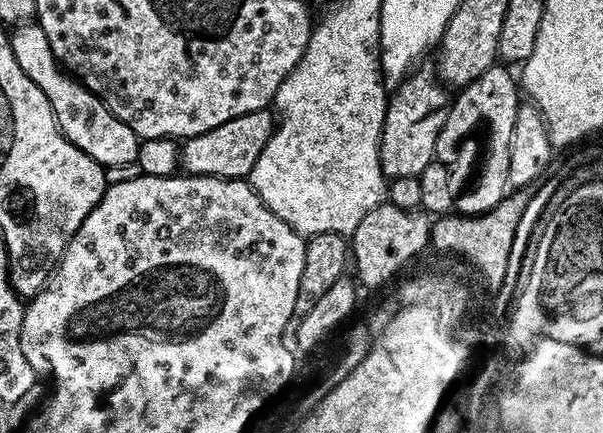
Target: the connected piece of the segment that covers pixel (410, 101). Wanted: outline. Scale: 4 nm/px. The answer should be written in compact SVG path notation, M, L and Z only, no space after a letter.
M432 67L420 68L410 72L398 88L392 89L385 106L379 158L381 173L390 181L421 175L437 155L439 130L443 130L447 122L451 103L450 89L442 83Z

